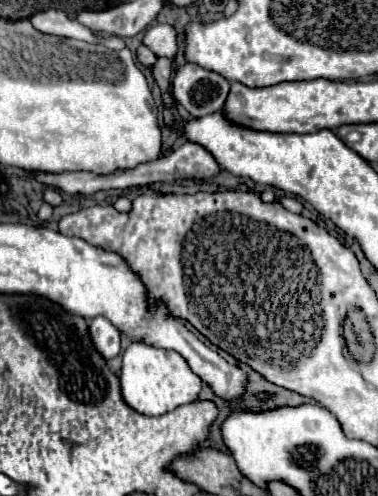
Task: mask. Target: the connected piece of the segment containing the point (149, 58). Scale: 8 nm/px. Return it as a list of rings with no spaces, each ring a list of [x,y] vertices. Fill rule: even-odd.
[[[144,43],[138,47],[138,51],[136,51],[136,59],[142,63],[142,65],[146,65],[146,67],[152,67],[154,63],[156,63],[156,55],[152,53],[152,49],[148,49]]]

